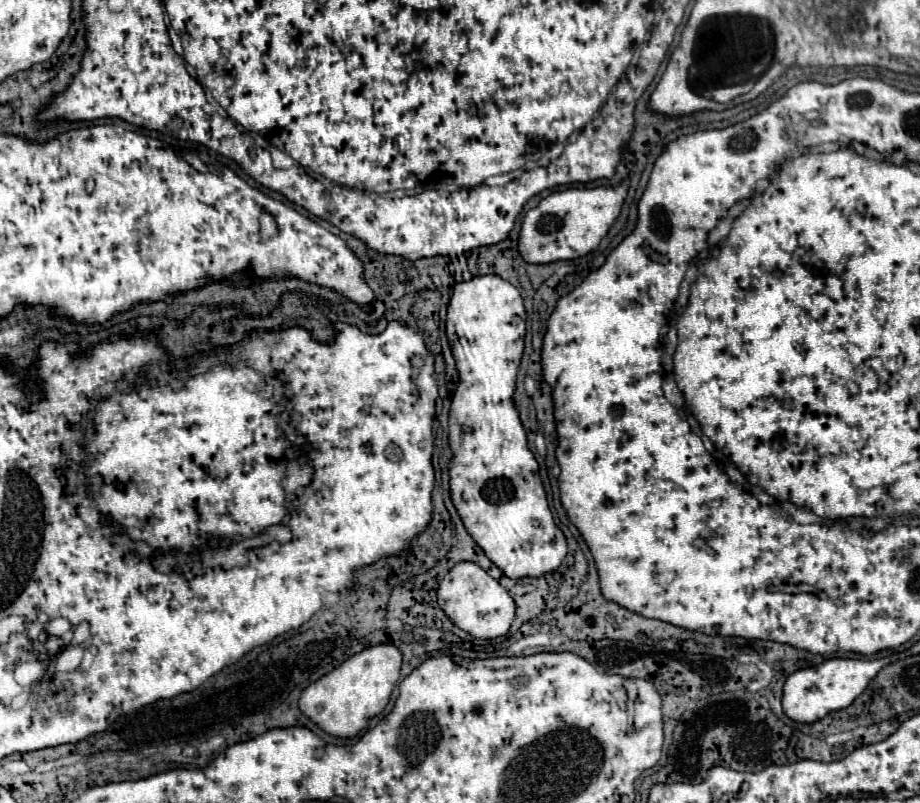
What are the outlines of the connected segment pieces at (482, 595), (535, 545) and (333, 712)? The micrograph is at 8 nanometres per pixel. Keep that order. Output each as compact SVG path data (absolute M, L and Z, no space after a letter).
M459 562L457 566L453 566L439 584L437 600L441 610L455 626L481 640L505 636L515 618L515 600L495 578L491 578L475 562Z
M497 274L475 276L469 282L457 284L447 308L447 338L459 370L459 388L452 396L449 410L451 500L471 538L505 576L525 578L553 572L567 556L567 540L551 516L547 494L539 478L539 464L527 446L527 432L513 404L525 338L525 308L519 290Z
M379 644L365 648L363 652L345 660L333 672L309 684L301 692L299 710L323 732L337 738L353 738L367 726L367 722L373 716L383 712L391 698L393 686L399 680L399 670L401 670L401 652L397 646Z

